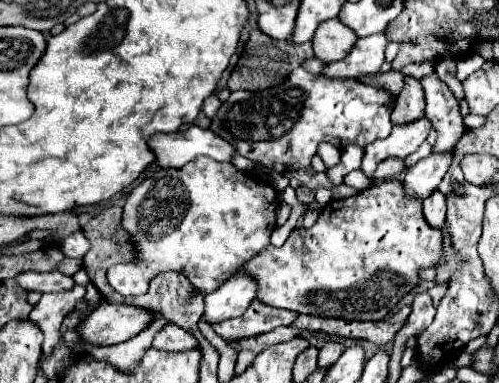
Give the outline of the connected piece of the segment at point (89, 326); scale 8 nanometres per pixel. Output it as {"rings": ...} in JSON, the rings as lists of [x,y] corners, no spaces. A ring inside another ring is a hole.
{"rings":[[[102,301],[92,315],[78,327],[82,339],[94,345],[116,345],[136,337],[142,329],[146,329],[156,315],[152,311],[144,311],[134,305],[112,305]]]}

